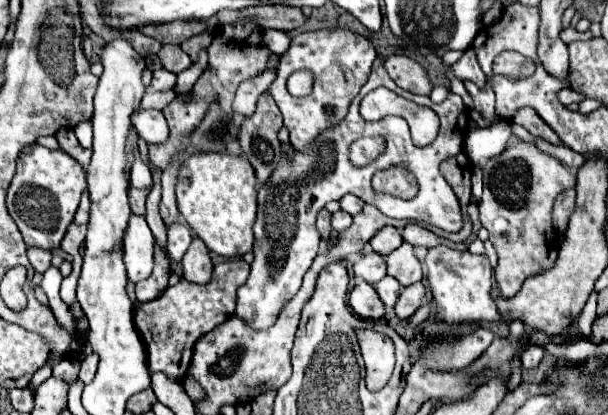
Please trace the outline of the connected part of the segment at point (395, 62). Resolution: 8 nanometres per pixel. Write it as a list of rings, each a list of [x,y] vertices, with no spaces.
[[[388,56],[386,62],[384,62],[388,74],[392,76],[392,80],[412,92],[412,94],[426,94],[430,96],[432,92],[432,82],[430,82],[430,76],[426,72],[424,66],[420,66],[414,58],[408,58],[408,56]]]

